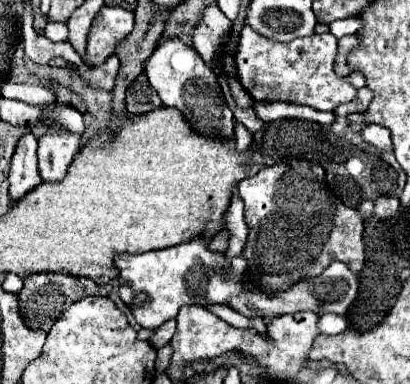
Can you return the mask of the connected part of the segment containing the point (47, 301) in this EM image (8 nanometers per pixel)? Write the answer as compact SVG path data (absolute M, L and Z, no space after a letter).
M36 273L28 275L24 279L24 287L18 293L20 301L20 315L24 323L30 329L42 329L50 331L54 321L76 301L88 297L88 295L108 295L112 291L112 285L96 285L88 277L74 277L74 275L64 275L64 273Z

